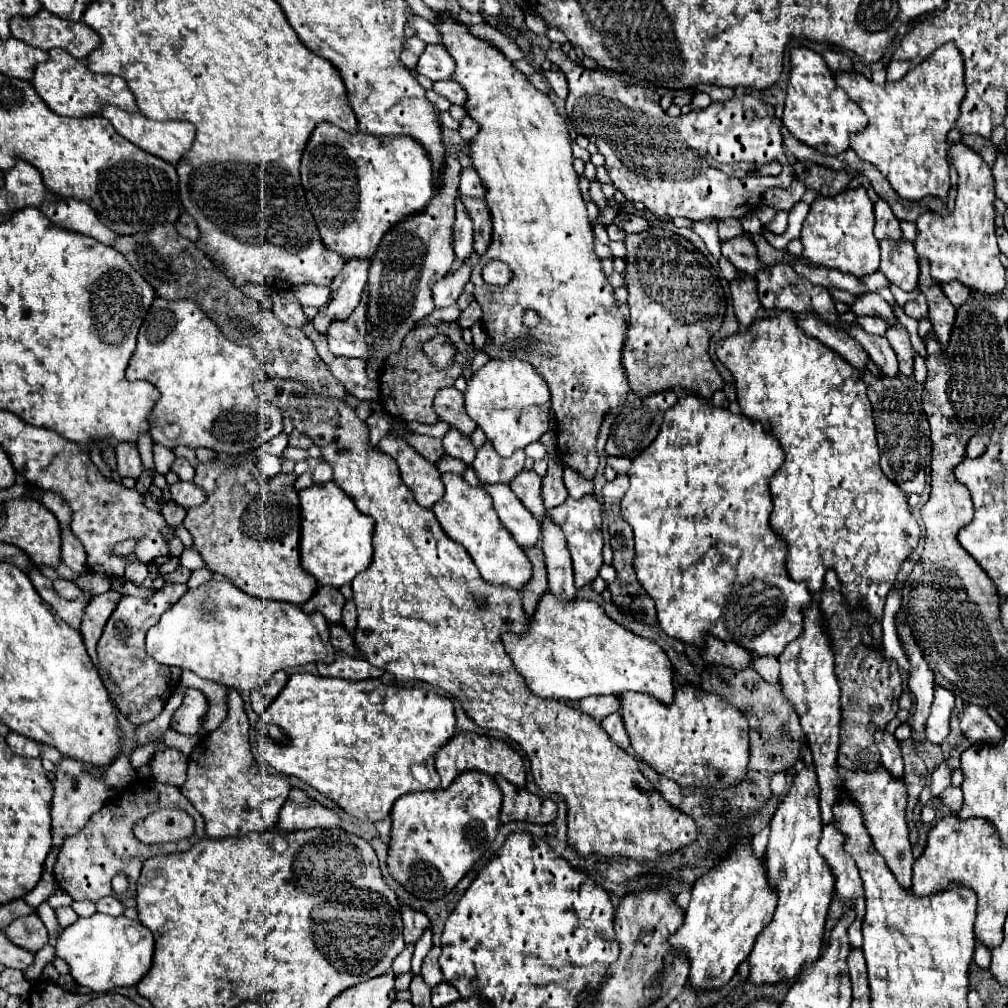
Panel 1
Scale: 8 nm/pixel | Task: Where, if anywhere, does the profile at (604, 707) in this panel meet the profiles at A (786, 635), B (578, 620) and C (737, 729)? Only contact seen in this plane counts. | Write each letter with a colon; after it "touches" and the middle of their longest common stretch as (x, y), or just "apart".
A: apart
B: touches (597, 695)
C: touches (619, 703)

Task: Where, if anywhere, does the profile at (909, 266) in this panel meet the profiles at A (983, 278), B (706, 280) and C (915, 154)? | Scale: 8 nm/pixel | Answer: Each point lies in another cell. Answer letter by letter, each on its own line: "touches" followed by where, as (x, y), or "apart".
A: touches (915, 250)
B: apart
C: apart

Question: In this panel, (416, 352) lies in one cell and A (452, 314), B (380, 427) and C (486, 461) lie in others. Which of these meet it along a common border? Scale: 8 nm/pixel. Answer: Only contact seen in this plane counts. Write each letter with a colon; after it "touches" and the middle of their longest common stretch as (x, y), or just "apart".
A: touches (434, 324)
B: touches (385, 411)
C: apart

